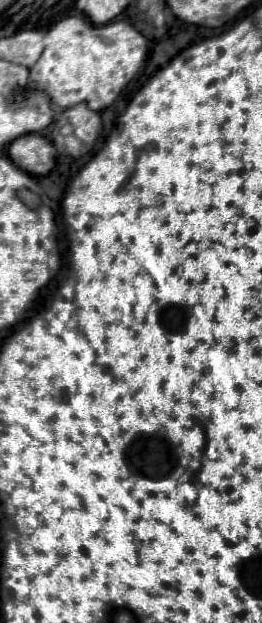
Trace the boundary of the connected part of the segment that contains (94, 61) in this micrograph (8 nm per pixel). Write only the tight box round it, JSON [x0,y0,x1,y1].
[29,16,148,110]

